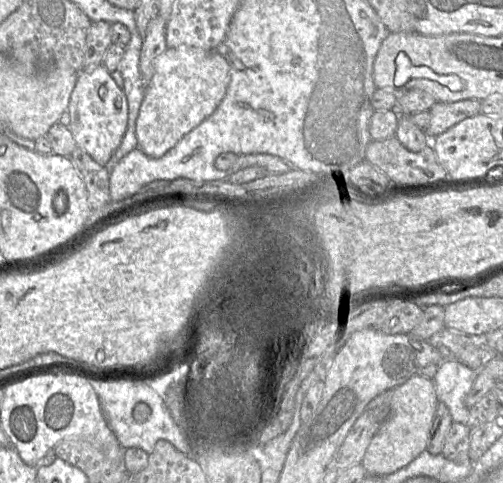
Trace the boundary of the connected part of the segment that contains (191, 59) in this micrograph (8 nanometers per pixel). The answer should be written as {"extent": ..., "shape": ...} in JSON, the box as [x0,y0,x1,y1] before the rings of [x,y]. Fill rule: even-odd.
{"extent":[136,45,230,158],"shape":[[[180,45],[168,48],[156,59],[154,74],[145,89],[136,120],[138,148],[148,157],[161,158],[186,134],[200,125],[224,100],[230,85],[230,66],[216,50]]]}

